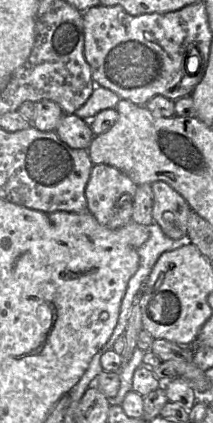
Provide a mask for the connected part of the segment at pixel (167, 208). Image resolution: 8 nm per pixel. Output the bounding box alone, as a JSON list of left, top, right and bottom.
[151,181,192,242]

